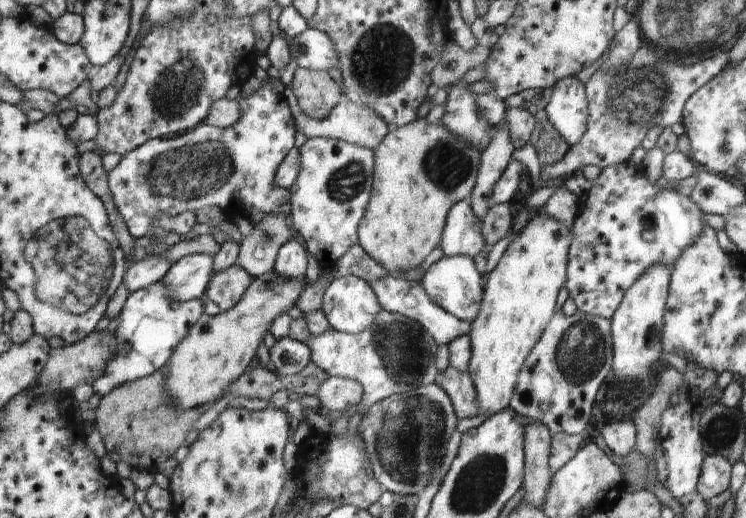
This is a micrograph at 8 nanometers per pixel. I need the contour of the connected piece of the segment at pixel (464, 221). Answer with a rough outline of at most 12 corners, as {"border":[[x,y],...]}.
{"border":[[468,199],[450,207],[439,248],[470,258],[489,249]]}

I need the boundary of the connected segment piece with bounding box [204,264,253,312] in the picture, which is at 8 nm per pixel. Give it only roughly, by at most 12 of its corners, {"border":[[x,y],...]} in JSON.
{"border":[[231,265],[212,276],[204,298],[221,312],[242,298],[252,279]]}

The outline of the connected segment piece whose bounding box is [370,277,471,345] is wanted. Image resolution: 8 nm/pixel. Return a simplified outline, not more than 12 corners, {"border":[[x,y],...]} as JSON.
{"border":[[406,278],[370,285],[380,306],[419,322],[441,345],[471,333]]}

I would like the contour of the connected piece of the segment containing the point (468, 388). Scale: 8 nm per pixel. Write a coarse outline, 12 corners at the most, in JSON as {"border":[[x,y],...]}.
{"border":[[448,365],[440,385],[458,418],[480,414],[469,372]]}

